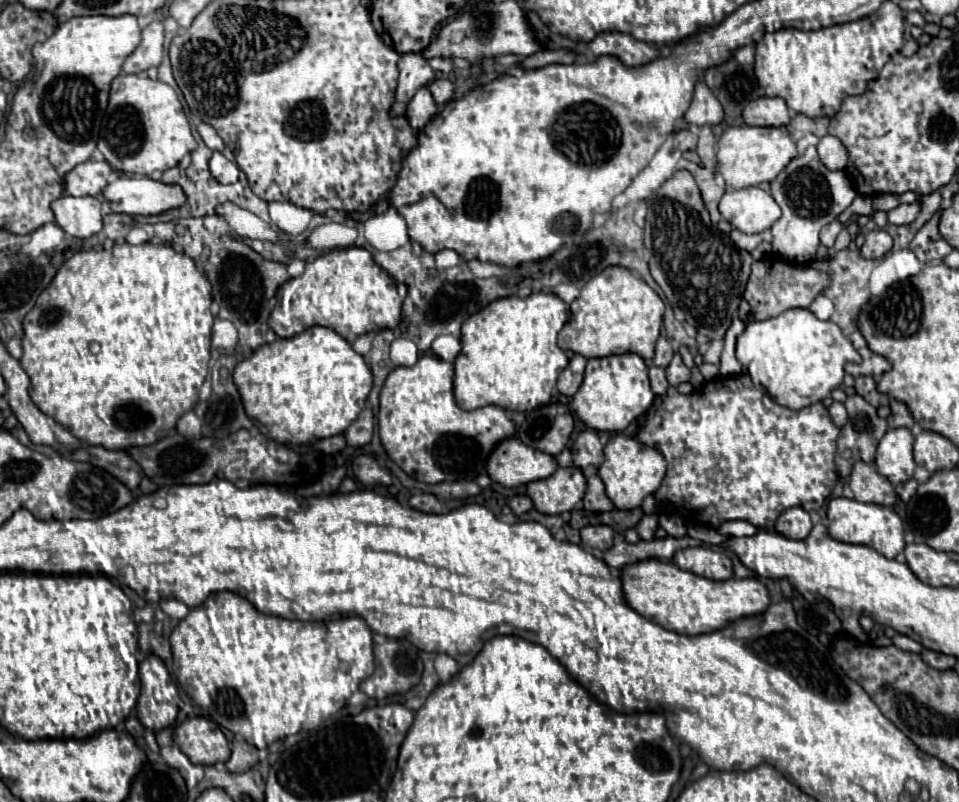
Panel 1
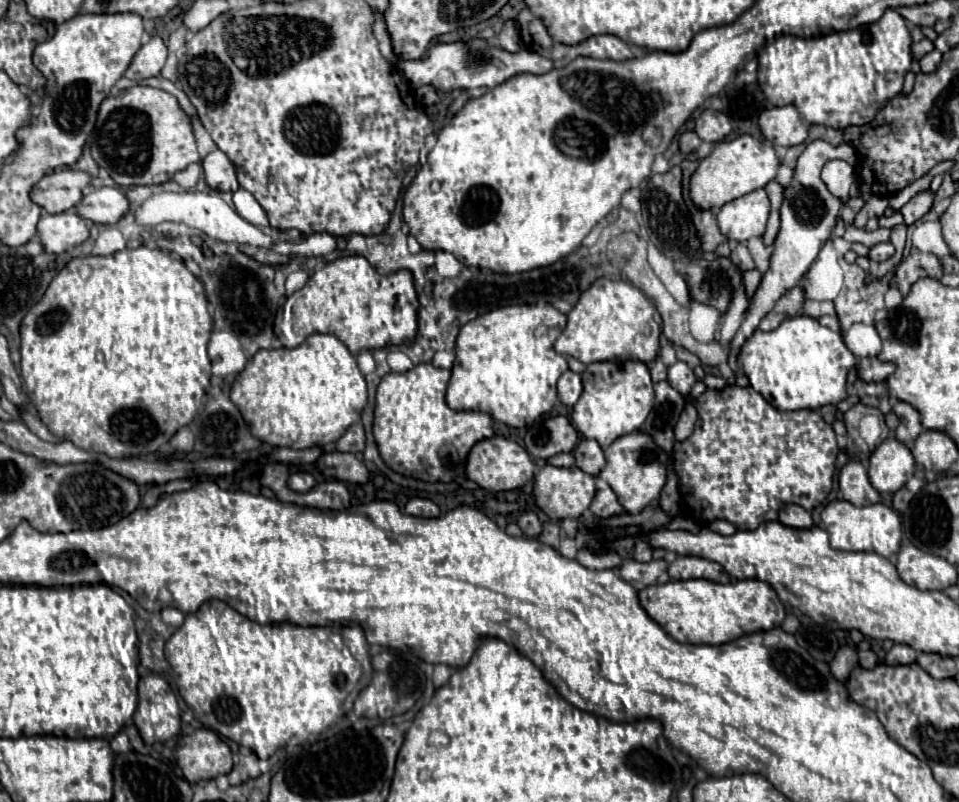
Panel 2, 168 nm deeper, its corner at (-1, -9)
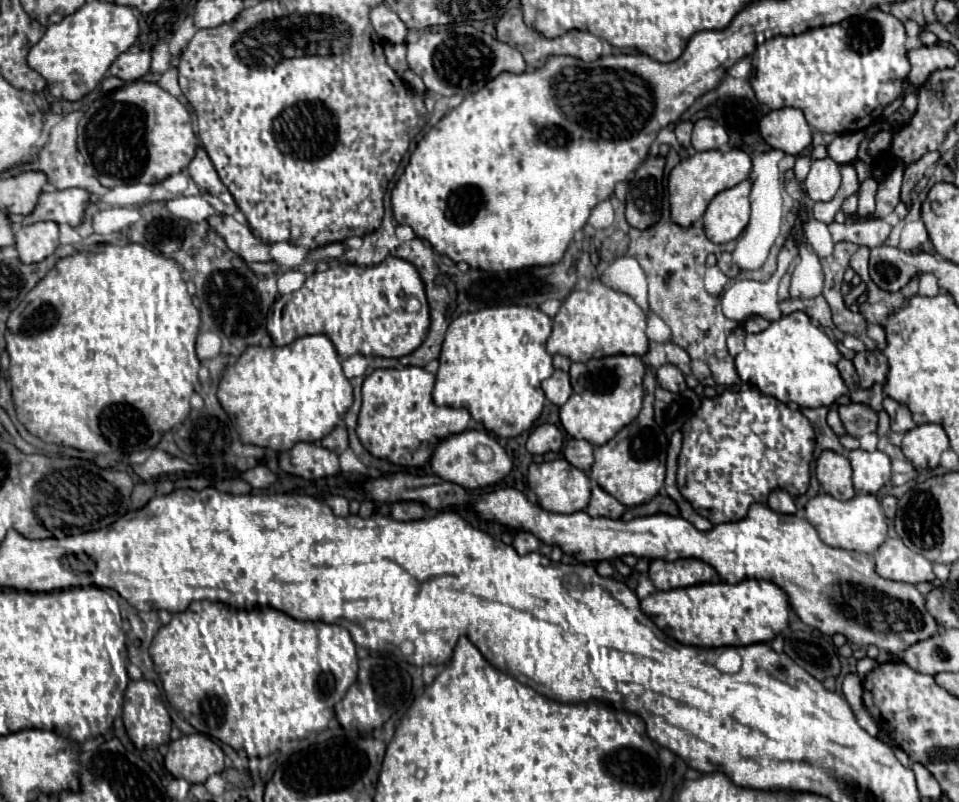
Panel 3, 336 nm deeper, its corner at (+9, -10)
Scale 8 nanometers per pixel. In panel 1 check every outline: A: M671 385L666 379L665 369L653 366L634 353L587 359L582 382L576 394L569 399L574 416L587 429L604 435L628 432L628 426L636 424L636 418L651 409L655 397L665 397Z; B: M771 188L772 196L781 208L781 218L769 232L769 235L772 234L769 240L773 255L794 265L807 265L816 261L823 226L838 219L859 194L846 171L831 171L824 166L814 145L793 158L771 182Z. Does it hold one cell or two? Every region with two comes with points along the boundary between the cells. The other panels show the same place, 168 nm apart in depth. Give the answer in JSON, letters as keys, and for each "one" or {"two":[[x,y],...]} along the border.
{"A":{"two":[[650,364],[648,366],[648,380],[651,392],[655,396]]},"B":"one"}

